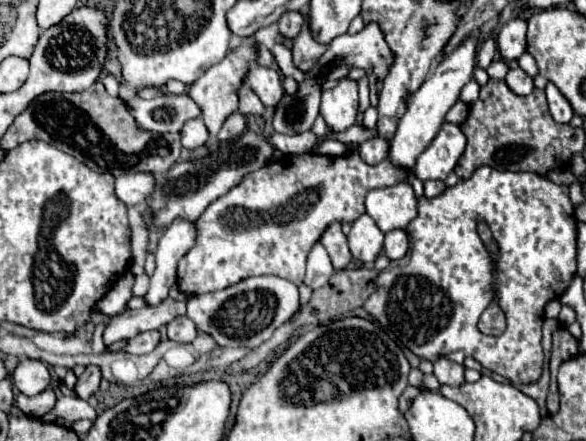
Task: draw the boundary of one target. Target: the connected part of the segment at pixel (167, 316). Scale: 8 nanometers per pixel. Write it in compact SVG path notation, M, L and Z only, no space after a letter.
M171 297L163 299L159 305L145 305L143 309L125 309L123 313L115 315L105 327L103 341L105 345L111 345L119 339L133 339L143 331L167 325L179 315L185 315L185 303L175 301Z

